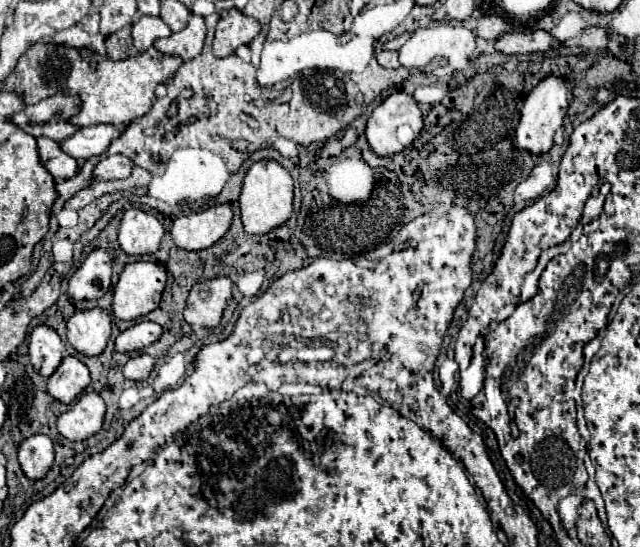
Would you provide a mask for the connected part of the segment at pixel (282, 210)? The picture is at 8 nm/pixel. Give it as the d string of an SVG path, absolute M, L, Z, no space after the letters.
M259 160L251 164L241 186L241 220L247 234L267 234L289 220L293 210L293 178L277 160Z

